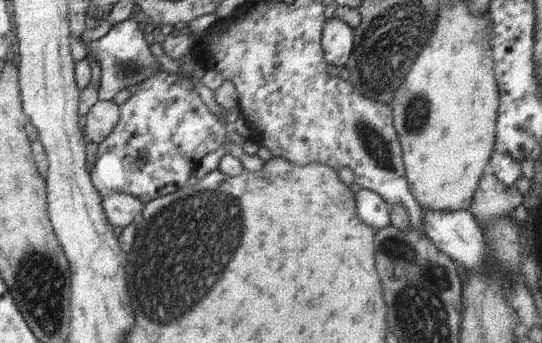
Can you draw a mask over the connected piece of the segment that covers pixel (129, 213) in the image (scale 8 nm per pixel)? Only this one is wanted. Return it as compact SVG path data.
M116 193L102 198L102 208L113 227L125 227L136 222L144 204L131 194Z

